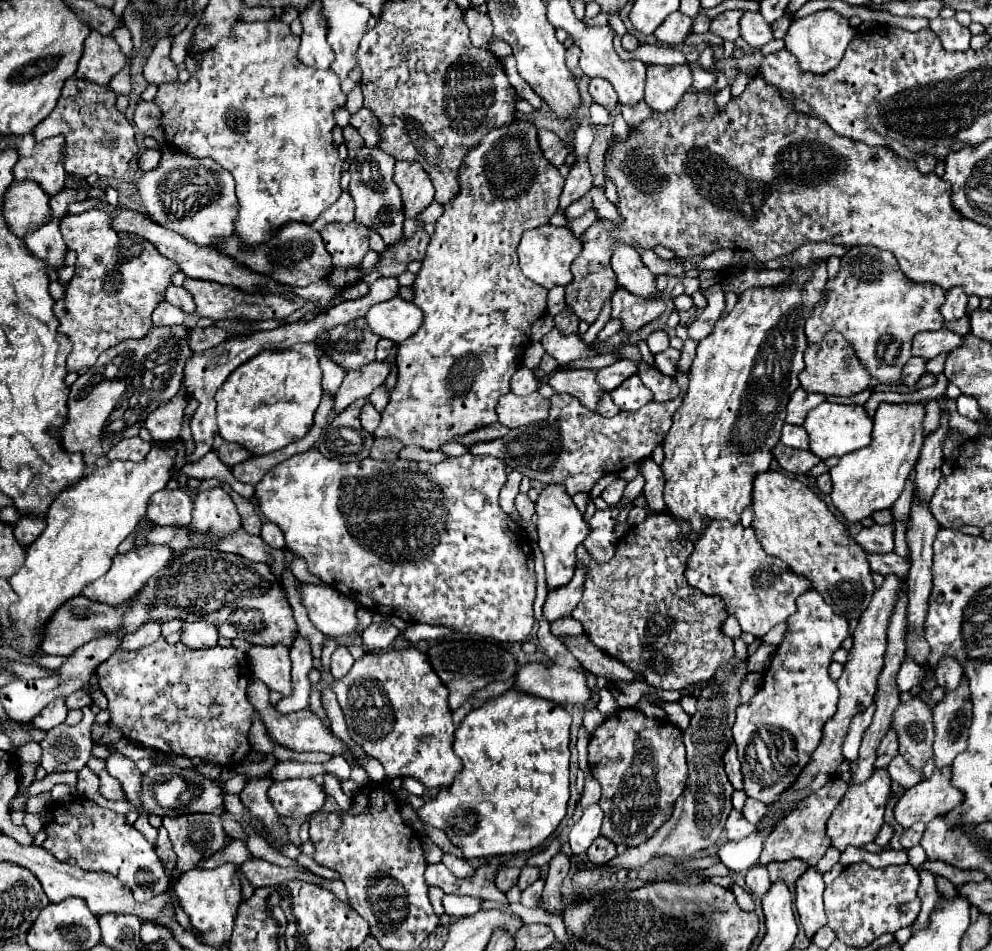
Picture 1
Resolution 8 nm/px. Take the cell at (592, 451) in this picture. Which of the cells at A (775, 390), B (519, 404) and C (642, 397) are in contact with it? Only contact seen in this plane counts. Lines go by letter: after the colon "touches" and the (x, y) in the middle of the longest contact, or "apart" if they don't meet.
A: touches (672, 419)
B: touches (534, 421)
C: touches (637, 409)

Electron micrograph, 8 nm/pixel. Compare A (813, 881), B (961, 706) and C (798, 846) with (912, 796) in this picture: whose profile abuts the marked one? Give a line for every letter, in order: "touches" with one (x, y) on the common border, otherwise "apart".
A: apart
B: touches (943, 767)
C: apart

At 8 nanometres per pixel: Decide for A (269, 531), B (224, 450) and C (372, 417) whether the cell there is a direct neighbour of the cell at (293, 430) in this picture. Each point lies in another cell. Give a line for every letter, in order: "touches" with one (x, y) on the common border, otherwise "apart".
A: apart
B: touches (235, 443)
C: apart

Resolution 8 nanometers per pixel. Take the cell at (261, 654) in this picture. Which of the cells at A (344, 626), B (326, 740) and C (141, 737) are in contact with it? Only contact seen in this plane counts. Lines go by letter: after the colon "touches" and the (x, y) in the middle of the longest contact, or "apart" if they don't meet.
A: apart
B: touches (263, 682)
C: touches (249, 663)

